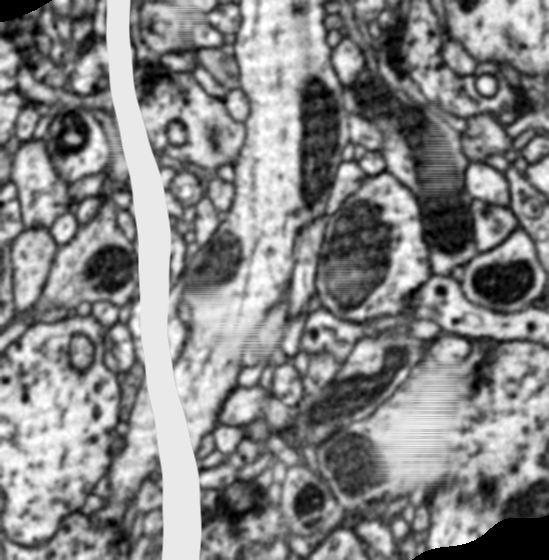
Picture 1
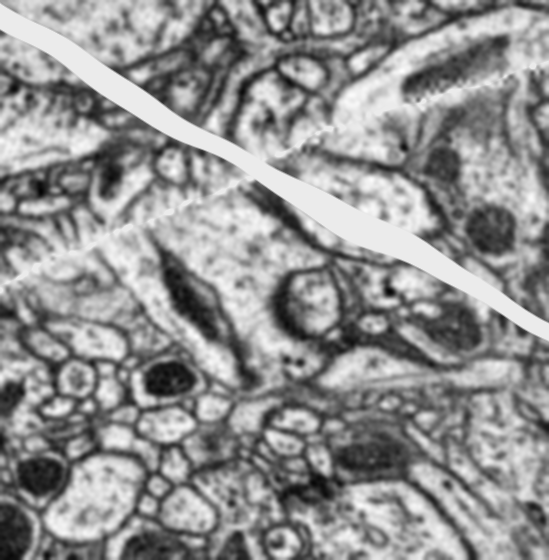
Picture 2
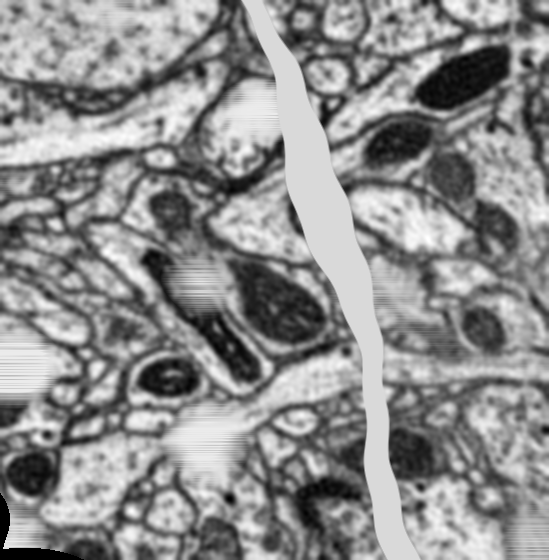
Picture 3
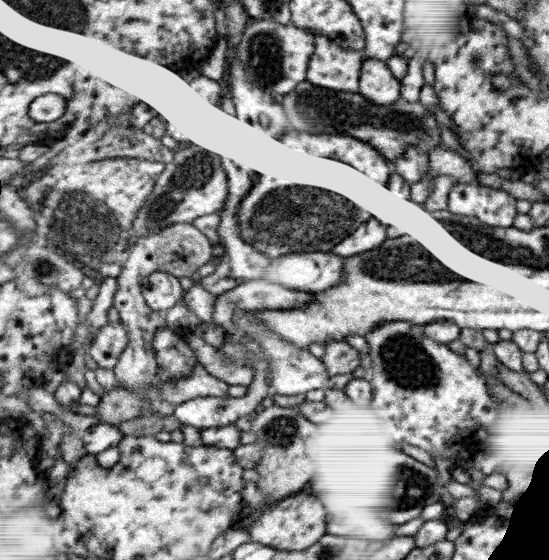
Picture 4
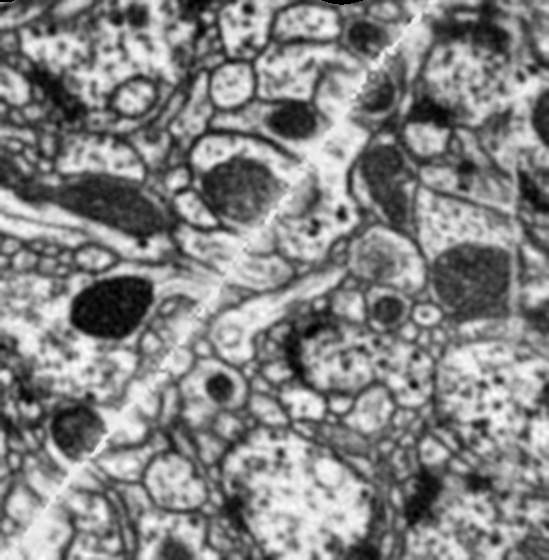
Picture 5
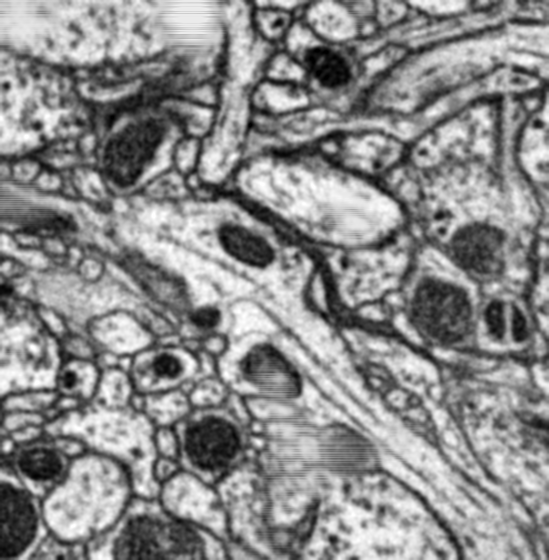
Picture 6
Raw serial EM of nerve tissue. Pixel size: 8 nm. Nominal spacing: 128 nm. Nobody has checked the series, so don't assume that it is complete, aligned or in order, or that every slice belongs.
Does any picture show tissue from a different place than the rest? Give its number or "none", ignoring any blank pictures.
none

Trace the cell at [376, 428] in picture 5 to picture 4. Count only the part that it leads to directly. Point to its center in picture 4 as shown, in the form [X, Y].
[177, 250]

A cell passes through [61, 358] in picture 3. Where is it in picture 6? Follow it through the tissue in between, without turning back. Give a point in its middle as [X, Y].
[79, 377]

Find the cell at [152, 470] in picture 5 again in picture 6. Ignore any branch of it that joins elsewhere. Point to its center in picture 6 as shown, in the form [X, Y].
[184, 496]

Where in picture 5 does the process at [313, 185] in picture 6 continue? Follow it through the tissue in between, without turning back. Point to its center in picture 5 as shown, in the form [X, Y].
[255, 188]

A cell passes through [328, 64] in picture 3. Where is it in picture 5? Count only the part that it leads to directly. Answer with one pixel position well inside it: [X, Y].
[234, 84]

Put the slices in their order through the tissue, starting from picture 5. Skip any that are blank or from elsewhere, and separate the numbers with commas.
5, 4, 1, 6, 2, 3

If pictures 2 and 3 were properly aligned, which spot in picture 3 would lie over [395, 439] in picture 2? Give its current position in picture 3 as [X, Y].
[406, 431]

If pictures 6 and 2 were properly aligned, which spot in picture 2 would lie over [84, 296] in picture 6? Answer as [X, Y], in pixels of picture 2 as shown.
[82, 307]

